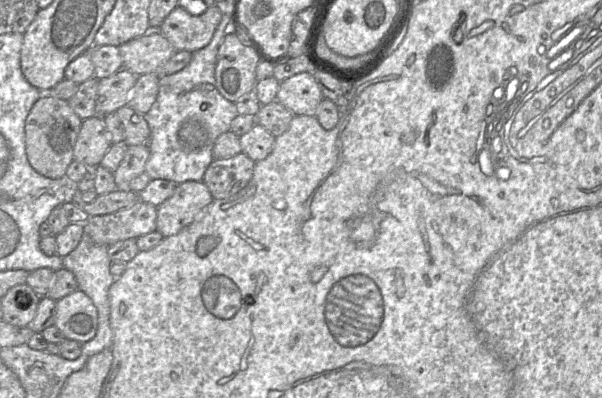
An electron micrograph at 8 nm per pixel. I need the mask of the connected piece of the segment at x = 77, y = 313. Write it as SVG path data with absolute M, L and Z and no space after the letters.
M76 290L56 301L54 325L65 338L85 343L96 334L97 309L84 292Z

